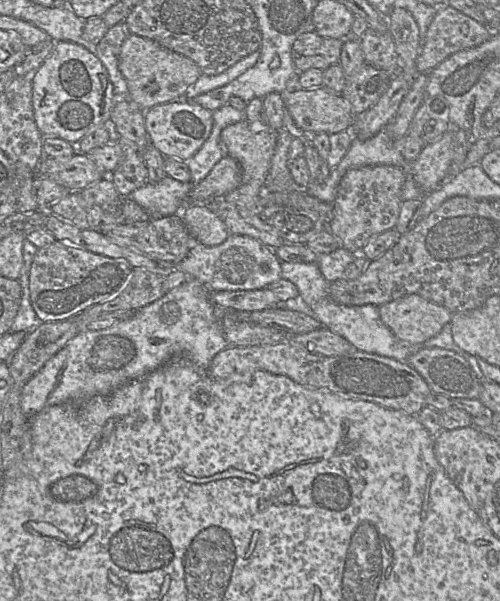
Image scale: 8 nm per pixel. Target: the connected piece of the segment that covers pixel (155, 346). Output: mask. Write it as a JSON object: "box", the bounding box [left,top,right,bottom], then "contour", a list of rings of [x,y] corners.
{"box":[20,279,230,419],"contour":[[[187,279],[152,303],[137,310],[131,318],[106,329],[85,330],[79,333],[22,387],[20,393],[22,413],[30,419],[46,407],[68,405],[70,399],[75,397],[108,396],[126,383],[140,379],[176,361],[190,363],[198,370],[206,372],[214,356],[230,346],[224,338],[221,323],[215,316],[216,305],[211,299],[210,292],[201,282]]]}

